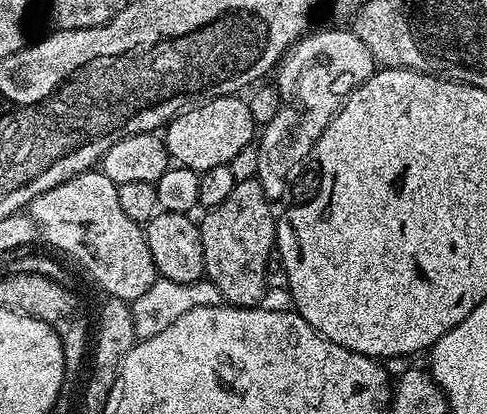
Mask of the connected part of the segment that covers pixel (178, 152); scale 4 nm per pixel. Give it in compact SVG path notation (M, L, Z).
M238 94L222 95L216 99L208 99L205 103L188 107L166 124L166 131L168 156L178 166L188 167L200 173L213 169L217 165L230 165L233 157L241 153L241 149L252 146L254 139L251 138L257 134L253 113L249 113L246 98Z

